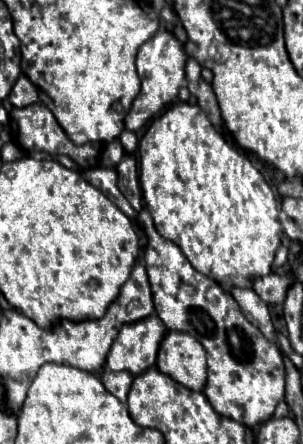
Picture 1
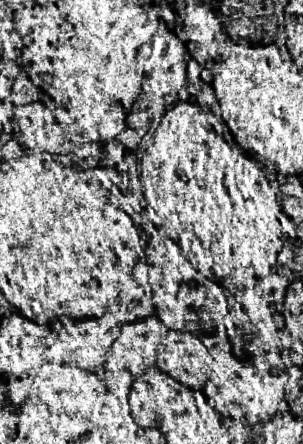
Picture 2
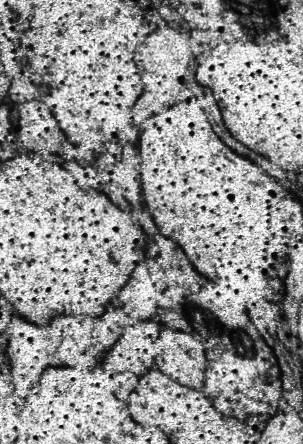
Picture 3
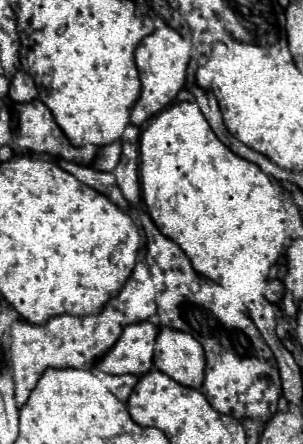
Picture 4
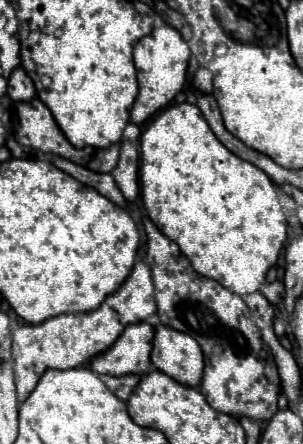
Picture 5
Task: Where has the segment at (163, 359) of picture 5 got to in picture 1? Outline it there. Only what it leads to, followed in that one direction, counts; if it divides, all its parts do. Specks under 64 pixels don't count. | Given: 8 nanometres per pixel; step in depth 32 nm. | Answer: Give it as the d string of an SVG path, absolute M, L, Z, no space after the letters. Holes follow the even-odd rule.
M168 332L160 344L156 368L184 388L202 392L206 386L206 350L190 334Z

